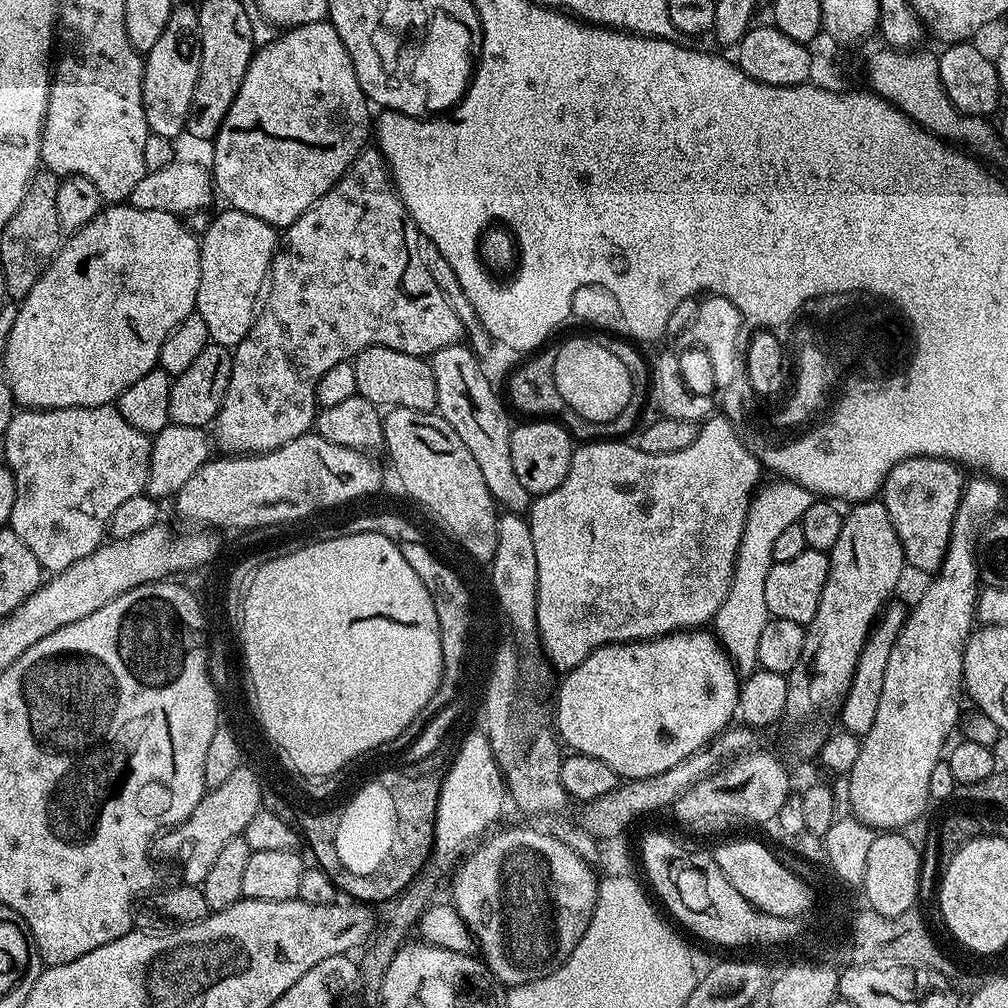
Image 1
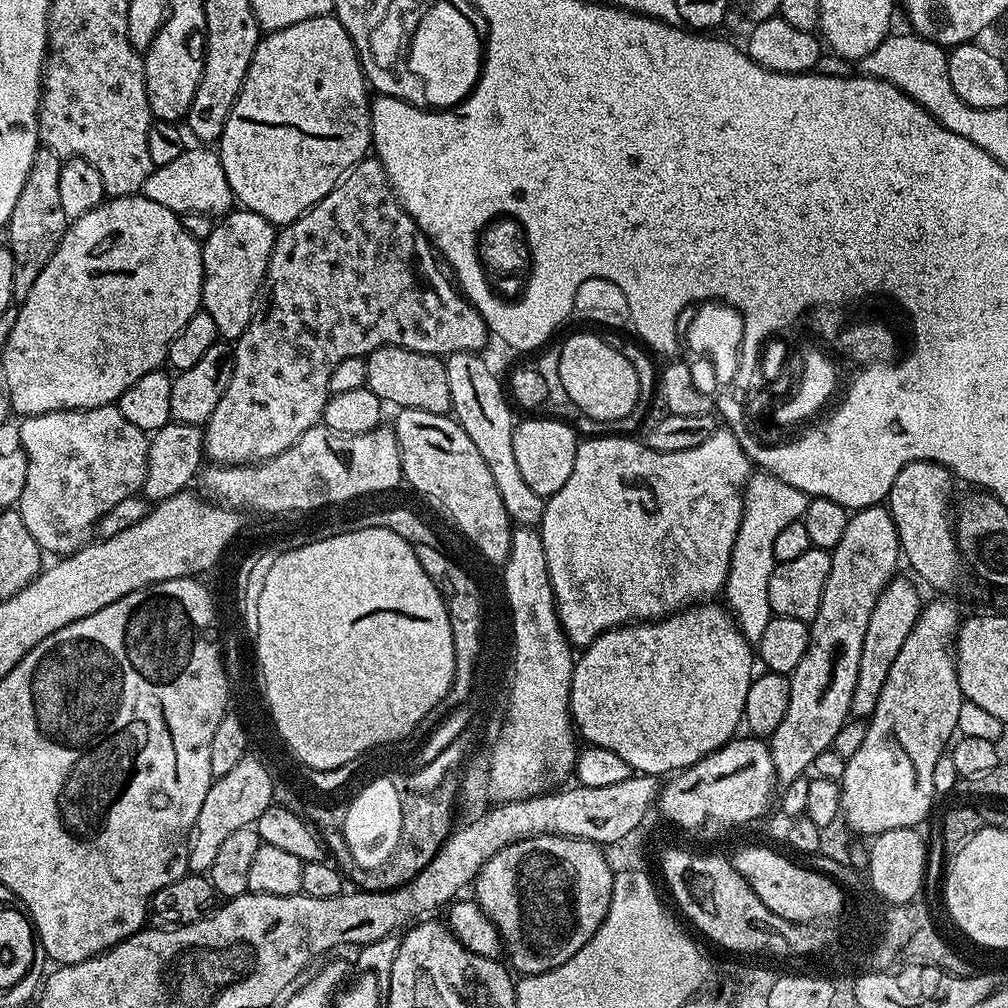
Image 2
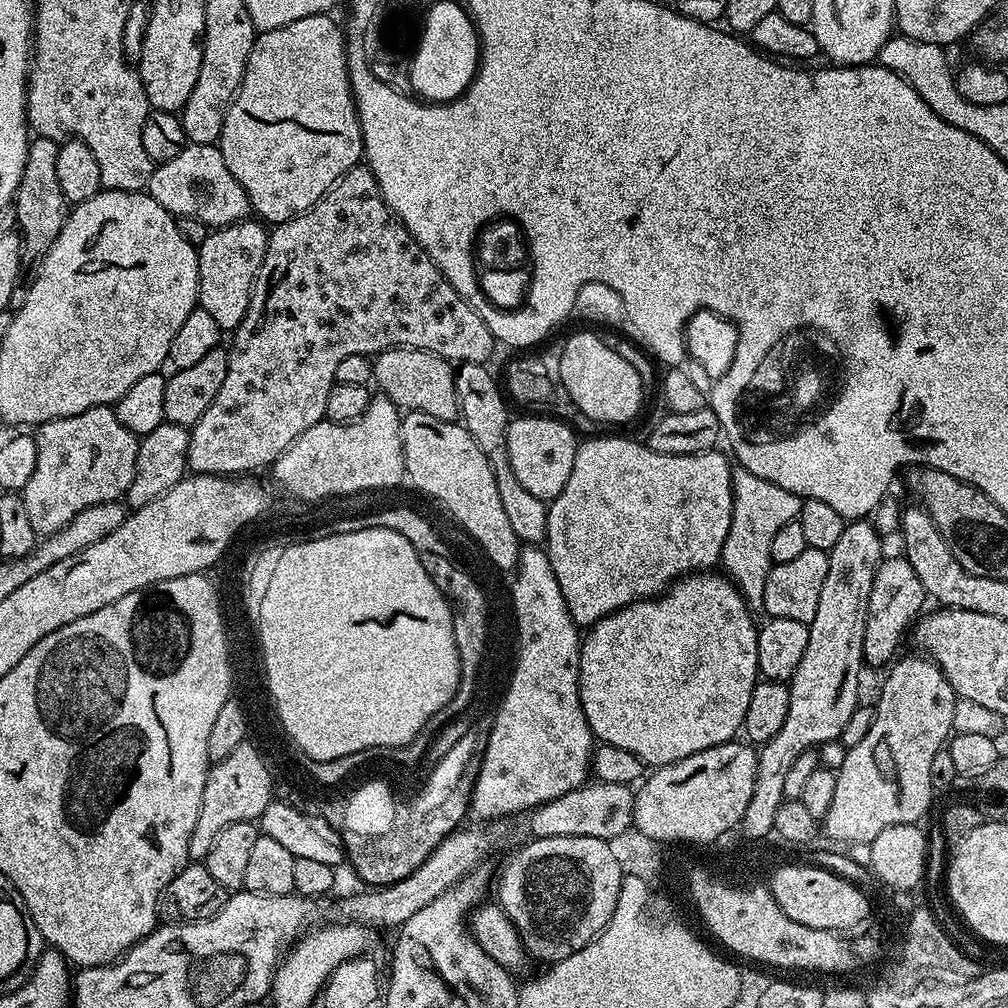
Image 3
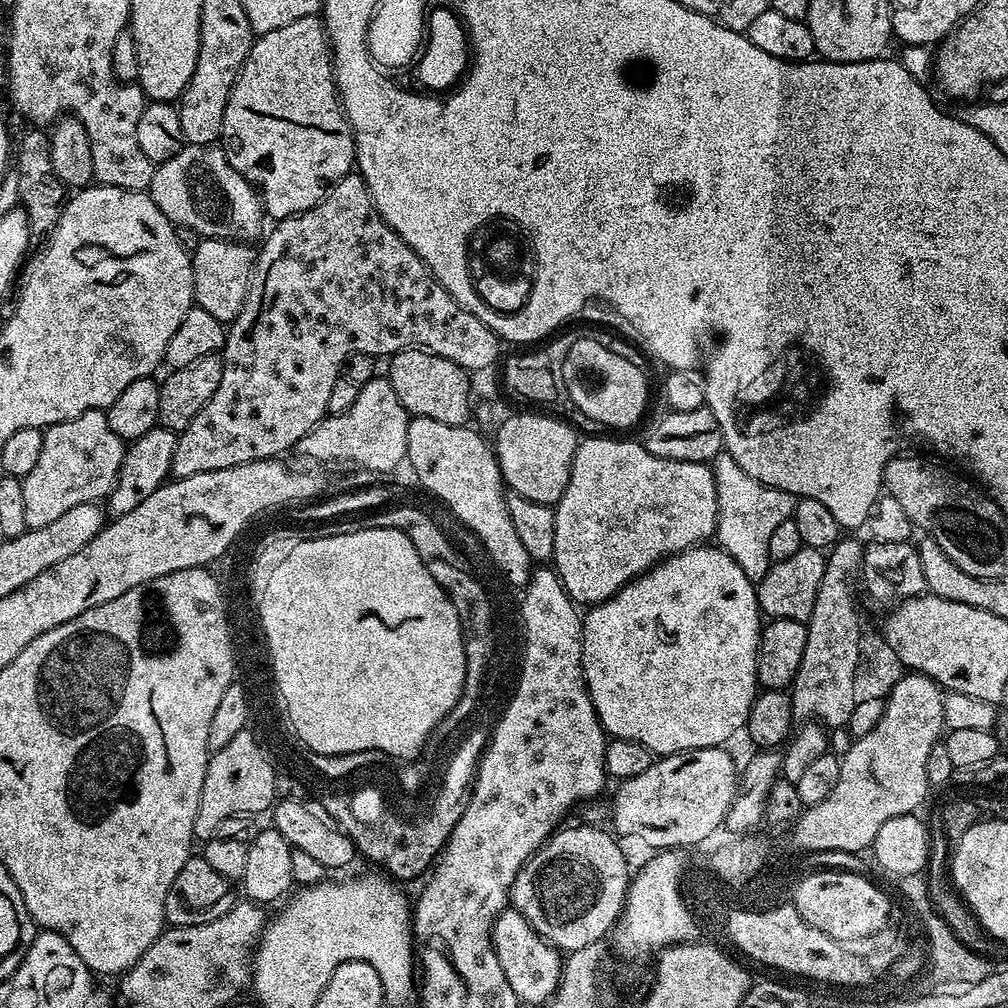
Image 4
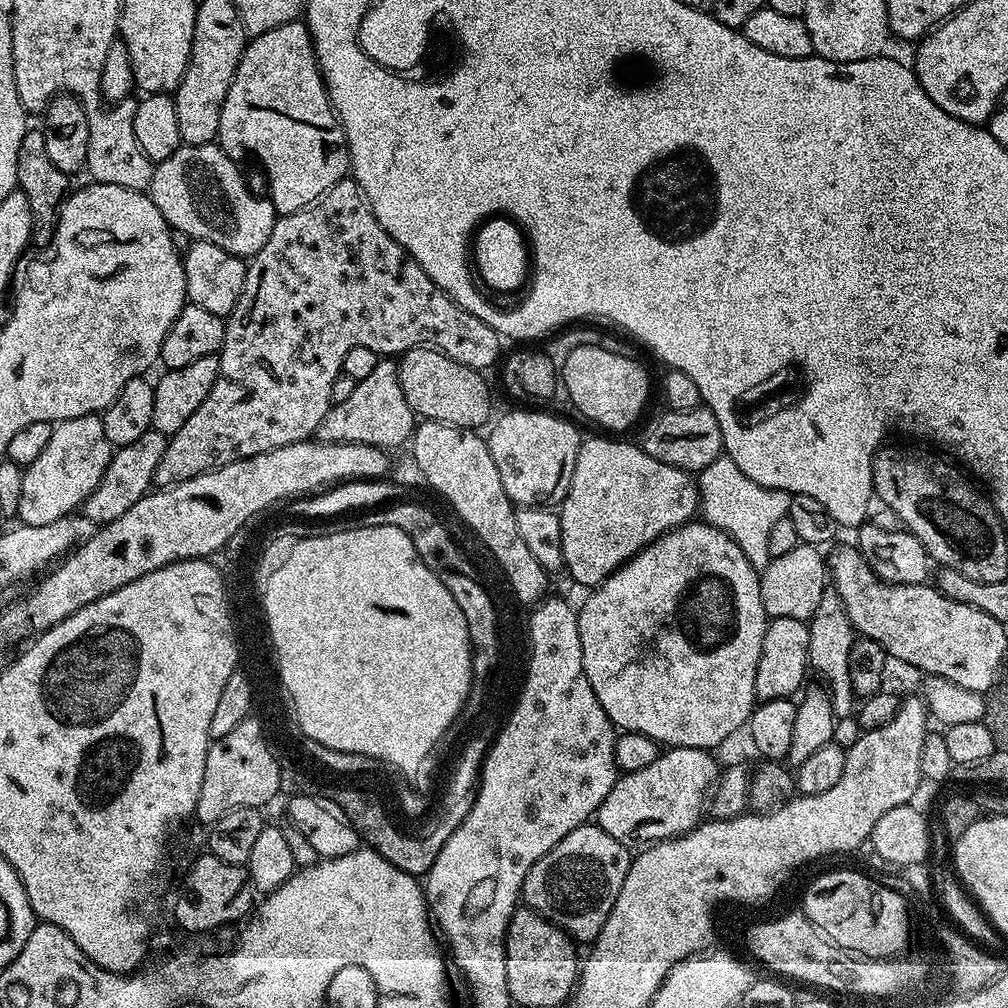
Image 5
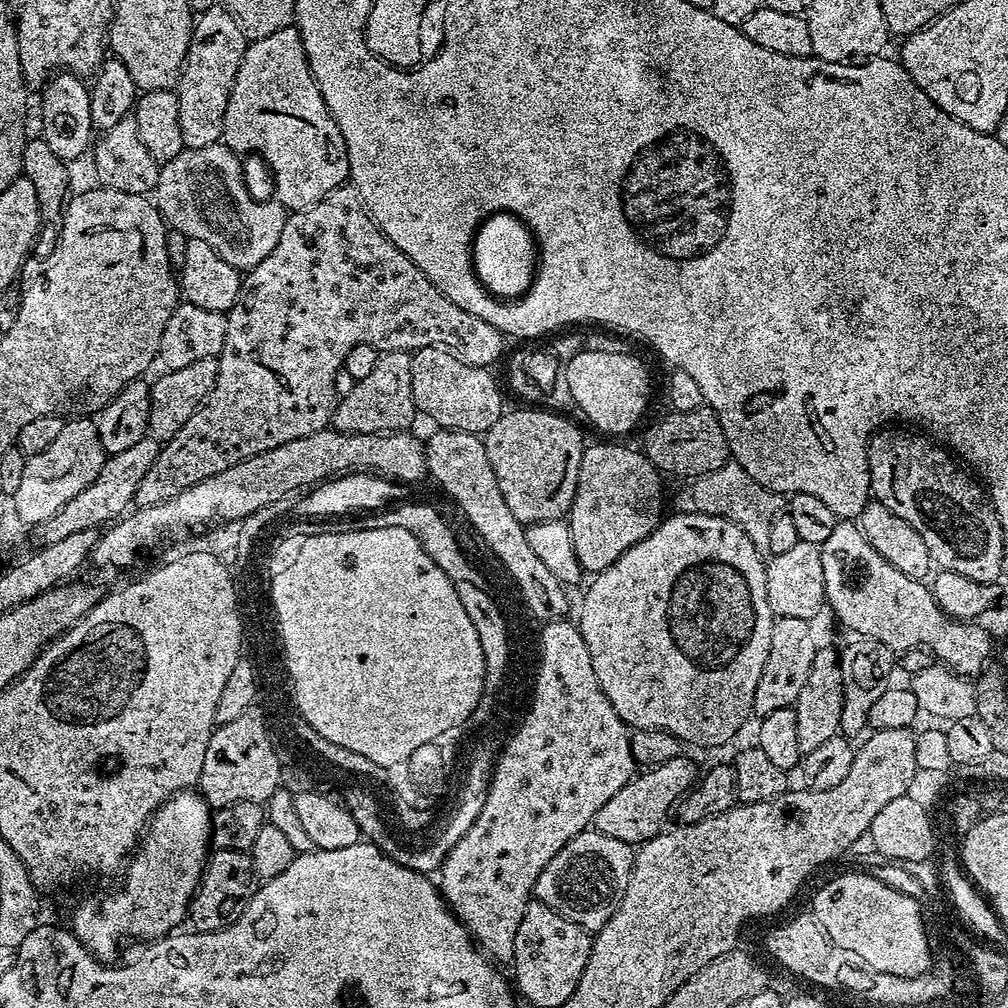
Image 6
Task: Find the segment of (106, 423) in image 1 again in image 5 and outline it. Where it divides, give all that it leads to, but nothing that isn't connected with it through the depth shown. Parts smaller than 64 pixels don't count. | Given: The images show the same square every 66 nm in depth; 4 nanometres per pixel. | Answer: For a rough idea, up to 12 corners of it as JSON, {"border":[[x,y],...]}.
{"border":[[99,415],[59,421],[24,468],[19,523],[75,513],[110,466]]}

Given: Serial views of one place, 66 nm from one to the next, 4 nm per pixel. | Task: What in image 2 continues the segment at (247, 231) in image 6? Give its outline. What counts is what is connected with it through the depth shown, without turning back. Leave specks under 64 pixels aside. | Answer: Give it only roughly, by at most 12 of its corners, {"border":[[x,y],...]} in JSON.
{"border":[[211,147],[153,167],[142,195],[177,214],[227,213],[234,197]]}

